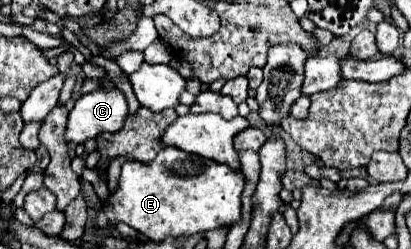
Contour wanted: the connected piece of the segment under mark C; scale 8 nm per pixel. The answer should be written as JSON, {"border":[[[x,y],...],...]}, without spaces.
{"border":[[[98,88],[80,96],[68,116],[66,140],[82,144],[96,138],[100,132],[118,132],[128,116],[124,94],[116,90]]]}

